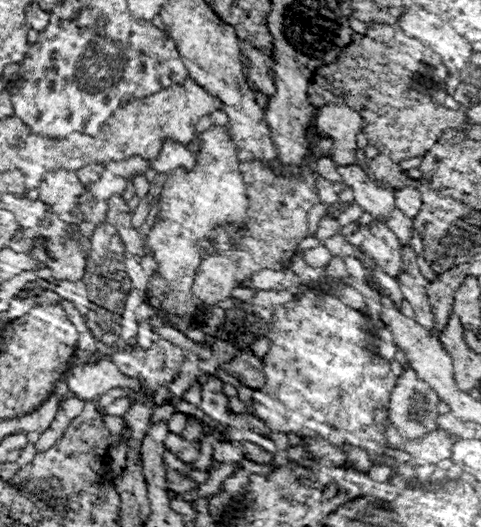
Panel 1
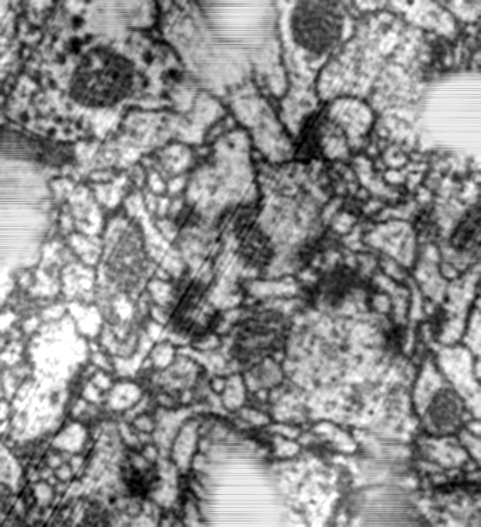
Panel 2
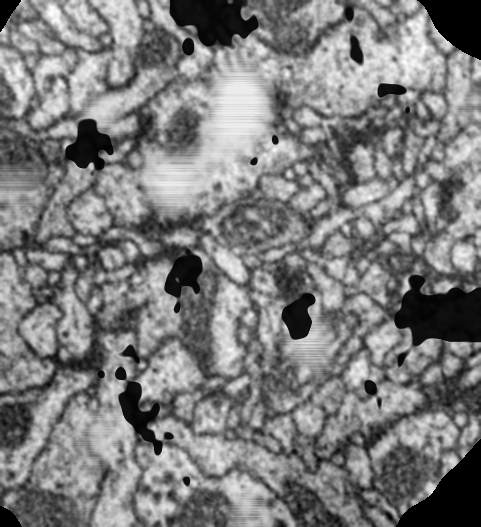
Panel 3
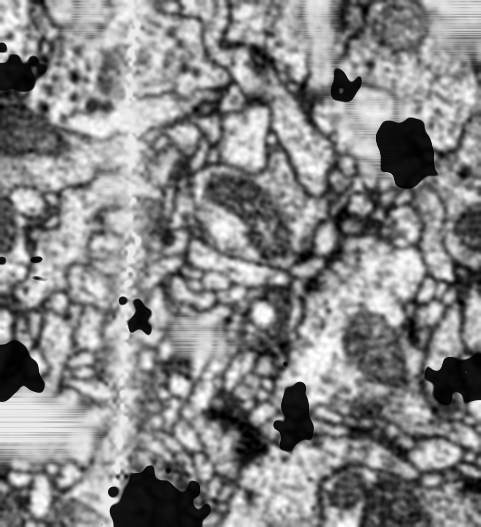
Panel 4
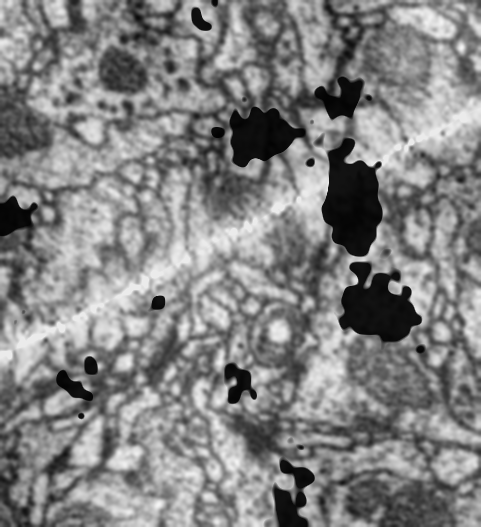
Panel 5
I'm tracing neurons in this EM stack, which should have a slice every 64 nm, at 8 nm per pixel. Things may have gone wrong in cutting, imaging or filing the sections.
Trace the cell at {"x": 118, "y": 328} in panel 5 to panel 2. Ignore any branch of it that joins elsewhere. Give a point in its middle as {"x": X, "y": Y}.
{"x": 89, "y": 318}

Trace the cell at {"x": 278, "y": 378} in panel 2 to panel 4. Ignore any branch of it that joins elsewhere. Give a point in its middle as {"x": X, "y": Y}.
{"x": 265, "y": 368}

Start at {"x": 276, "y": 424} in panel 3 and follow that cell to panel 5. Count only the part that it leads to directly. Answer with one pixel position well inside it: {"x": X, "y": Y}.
{"x": 87, "y": 217}

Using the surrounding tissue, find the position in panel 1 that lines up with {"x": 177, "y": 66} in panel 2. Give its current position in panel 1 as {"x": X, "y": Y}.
{"x": 172, "y": 49}

